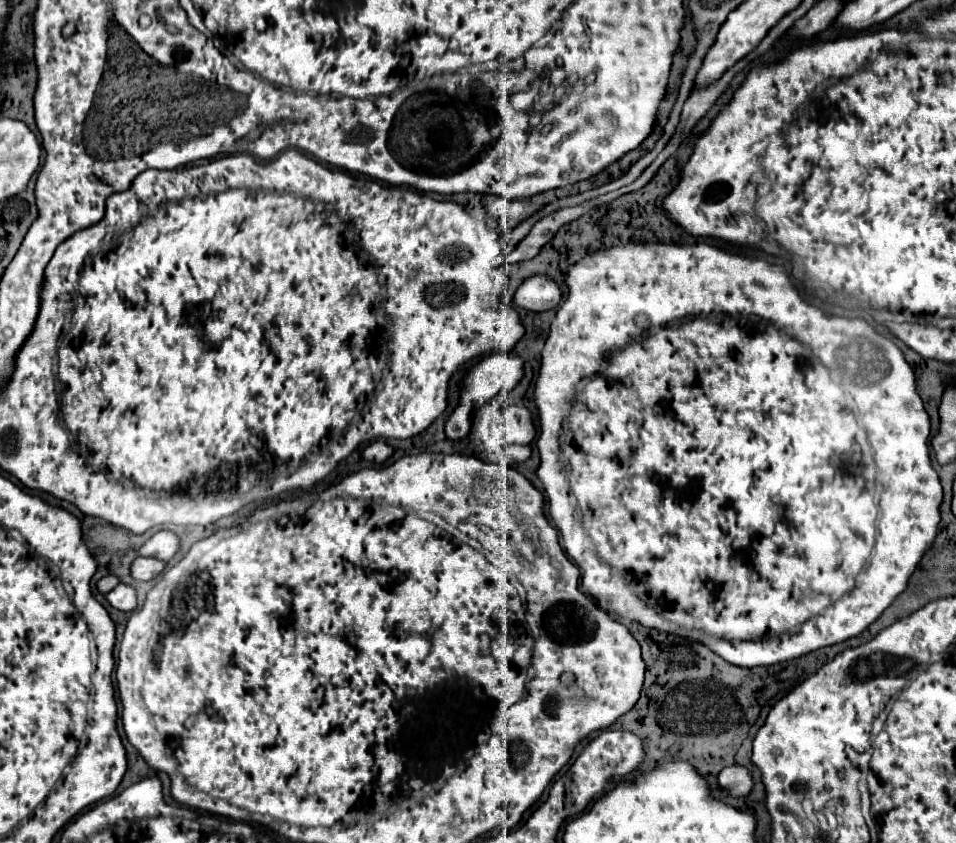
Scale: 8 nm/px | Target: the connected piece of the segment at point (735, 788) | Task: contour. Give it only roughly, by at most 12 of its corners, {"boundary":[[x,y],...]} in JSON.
{"boundary":[[740,765],[716,775],[722,791],[744,797],[752,791],[752,777]]}

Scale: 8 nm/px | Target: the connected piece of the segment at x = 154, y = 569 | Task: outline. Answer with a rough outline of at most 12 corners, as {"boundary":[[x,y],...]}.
{"boundary":[[136,557],[130,575],[136,581],[150,581],[166,567],[164,561]]}

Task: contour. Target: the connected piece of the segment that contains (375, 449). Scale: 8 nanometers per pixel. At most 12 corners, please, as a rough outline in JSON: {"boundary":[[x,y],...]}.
{"boundary":[[372,441],[362,449],[362,457],[372,463],[384,463],[392,447]]}

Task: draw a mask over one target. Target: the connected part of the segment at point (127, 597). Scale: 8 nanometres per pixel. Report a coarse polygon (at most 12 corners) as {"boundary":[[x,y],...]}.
{"boundary":[[120,583],[106,593],[108,603],[120,611],[136,607],[136,591]]}

